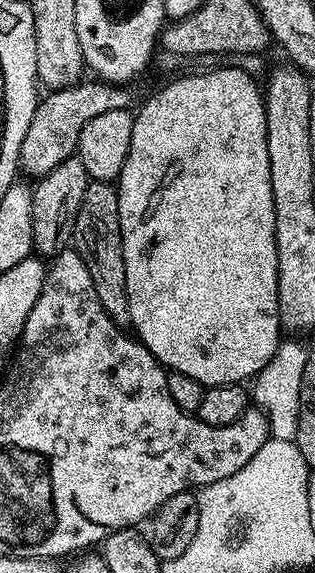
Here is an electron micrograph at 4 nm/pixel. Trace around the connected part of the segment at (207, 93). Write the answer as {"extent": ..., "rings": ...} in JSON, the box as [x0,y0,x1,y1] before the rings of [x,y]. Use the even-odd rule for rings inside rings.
{"extent":[116,66,283,387],"rings":[[[241,66],[218,67],[215,71],[202,71],[199,75],[182,75],[179,79],[171,81],[167,87],[162,87],[139,111],[134,115],[132,125],[132,145],[128,149],[128,157],[124,161],[124,169],[119,173],[116,180],[118,188],[118,200],[120,201],[120,233],[122,234],[122,248],[124,249],[124,269],[128,277],[128,309],[130,310],[130,327],[139,343],[142,343],[153,353],[158,362],[163,367],[176,373],[185,373],[188,377],[200,381],[205,387],[215,387],[216,385],[228,385],[229,383],[242,383],[253,380],[264,365],[278,348],[280,336],[278,331],[283,330],[282,318],[280,317],[280,301],[278,300],[278,254],[276,253],[276,209],[274,208],[274,198],[272,197],[272,177],[268,169],[268,141],[266,140],[266,104],[264,102],[264,91],[254,80],[255,76]]]}

